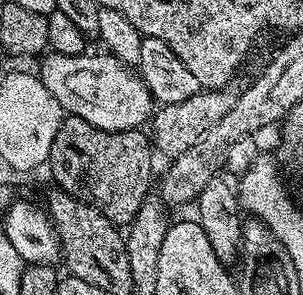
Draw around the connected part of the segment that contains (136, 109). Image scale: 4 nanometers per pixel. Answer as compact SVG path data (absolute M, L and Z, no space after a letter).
M48 54L43 57L44 65L38 69L38 75L50 90L50 94L58 98L67 115L82 118L90 122L90 126L98 126L98 130L125 132L143 129L154 116L154 101L148 83L139 71L124 64L119 57L103 55Z

